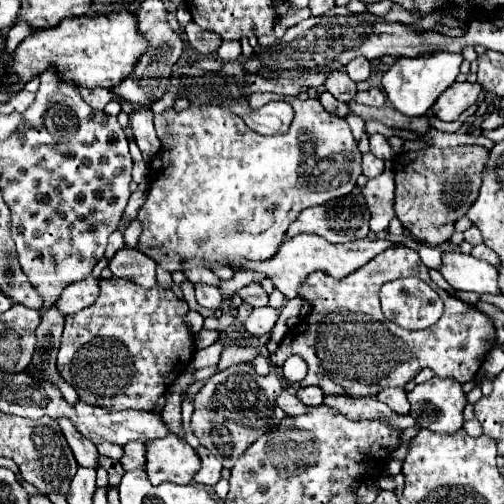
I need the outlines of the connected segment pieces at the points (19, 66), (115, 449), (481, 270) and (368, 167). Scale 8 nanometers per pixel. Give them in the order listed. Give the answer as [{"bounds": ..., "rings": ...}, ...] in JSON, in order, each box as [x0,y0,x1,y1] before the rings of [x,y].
[{"bounds":[9,10,145,88],"rings":[[[127,10],[113,16],[65,18],[55,28],[29,34],[17,46],[9,76],[11,84],[27,84],[31,78],[55,68],[63,82],[85,88],[113,88],[121,84],[127,72],[133,72],[133,64],[137,64],[141,52],[145,52],[145,40],[137,36],[137,20]]]},{"bounds":[97,442,123,460],"rings":[[[101,442],[101,444],[97,444],[97,450],[99,450],[101,456],[109,456],[109,458],[113,458],[113,460],[119,460],[119,458],[121,458],[121,452],[123,452],[121,446],[111,444],[111,442]]]},{"bounds":[439,250,499,294],"rings":[[[459,250],[443,252],[439,272],[455,290],[477,292],[477,294],[499,292],[497,270],[491,264],[473,258],[471,254],[463,254]]]},{"bounds":[363,152,383,178],"rings":[[[371,152],[363,154],[363,174],[367,178],[375,178],[383,172],[383,160],[377,160]]]}]

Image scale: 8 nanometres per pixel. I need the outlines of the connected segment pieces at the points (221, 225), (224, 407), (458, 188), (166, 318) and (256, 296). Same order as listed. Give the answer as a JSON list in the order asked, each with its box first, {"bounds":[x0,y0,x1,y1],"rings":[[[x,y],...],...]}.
[{"bounds":[137,92,361,274],"rings":[[[255,92],[249,98],[249,106],[255,110],[265,106],[265,102],[275,100],[289,102],[295,110],[295,118],[287,134],[273,138],[253,132],[247,128],[241,116],[215,104],[189,106],[179,114],[173,108],[167,108],[163,114],[155,116],[161,152],[157,156],[155,168],[151,162],[147,200],[137,216],[141,222],[141,236],[137,242],[139,252],[153,258],[163,270],[171,274],[189,270],[189,266],[183,266],[187,262],[209,270],[215,264],[235,268],[245,260],[263,262],[277,254],[289,224],[295,222],[301,210],[341,198],[355,188],[357,178],[361,176],[361,152],[345,118],[329,114],[317,98],[301,102],[293,96]]]},{"bounds":[191,362,285,460],"rings":[[[241,362],[221,370],[209,378],[209,382],[195,394],[195,412],[191,416],[191,432],[219,460],[235,460],[269,428],[275,428],[285,412],[277,408],[277,392],[281,392],[281,382],[275,376],[259,376],[249,362]]]},{"bounds":[395,146,489,246],"rings":[[[429,146],[425,150],[401,152],[395,158],[395,212],[401,224],[413,234],[415,240],[429,246],[439,246],[447,242],[455,232],[455,222],[467,214],[473,202],[479,196],[481,174],[489,162],[489,150],[483,146],[455,146],[455,148],[437,148]]]},{"bounds":[57,278,195,410],"rings":[[[99,278],[99,298],[95,300],[95,304],[85,308],[85,312],[77,312],[77,316],[67,316],[67,320],[65,320],[65,330],[63,330],[63,338],[61,338],[59,356],[57,356],[57,370],[79,392],[79,398],[85,400],[87,404],[101,404],[105,408],[117,408],[117,410],[129,410],[129,408],[131,410],[153,410],[157,406],[157,400],[175,382],[175,378],[187,370],[187,366],[193,358],[195,342],[193,342],[189,328],[183,322],[187,310],[189,310],[187,302],[179,300],[171,290],[161,290],[159,286],[145,290],[145,288],[141,288],[129,280],[123,280],[123,278]]]},{"bounds":[239,284,267,308],"rings":[[[249,284],[247,288],[241,288],[239,290],[239,296],[243,298],[243,302],[251,304],[253,308],[261,308],[261,306],[267,306],[267,292],[263,290],[261,284]]]}]

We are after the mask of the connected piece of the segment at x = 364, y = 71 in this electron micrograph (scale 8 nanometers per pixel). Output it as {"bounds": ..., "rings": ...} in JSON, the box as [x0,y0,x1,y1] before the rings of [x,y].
{"bounds":[345,56,371,82],"rings":[[[357,56],[357,58],[353,58],[353,60],[345,66],[345,72],[349,74],[349,78],[351,78],[353,82],[363,82],[363,80],[367,80],[367,78],[369,78],[371,62],[369,62],[367,58]]]}

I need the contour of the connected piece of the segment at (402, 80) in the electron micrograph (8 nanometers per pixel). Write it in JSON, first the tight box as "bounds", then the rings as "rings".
{"bounds":[383,50,463,116],"rings":[[[437,50],[431,54],[421,54],[417,58],[399,58],[389,72],[383,76],[383,90],[391,104],[405,116],[423,116],[433,102],[439,98],[441,92],[445,92],[457,78],[459,66],[463,62],[461,52],[447,52]]]}

